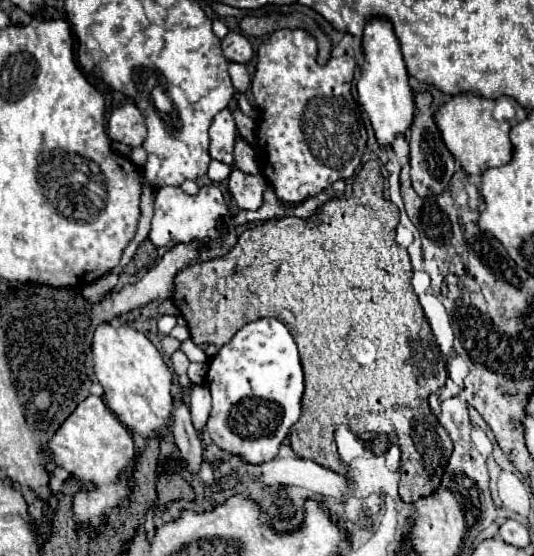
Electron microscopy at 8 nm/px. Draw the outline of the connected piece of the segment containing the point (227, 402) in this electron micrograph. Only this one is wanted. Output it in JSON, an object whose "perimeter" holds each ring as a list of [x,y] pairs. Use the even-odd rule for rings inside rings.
{"perimeter":[[[257,319],[243,325],[233,339],[219,349],[215,357],[209,359],[209,371],[205,375],[211,391],[211,415],[207,421],[207,431],[213,443],[225,453],[245,459],[247,463],[265,463],[277,455],[279,445],[289,435],[291,425],[301,417],[301,397],[303,397],[303,367],[299,361],[297,345],[289,329],[279,319]]]}

